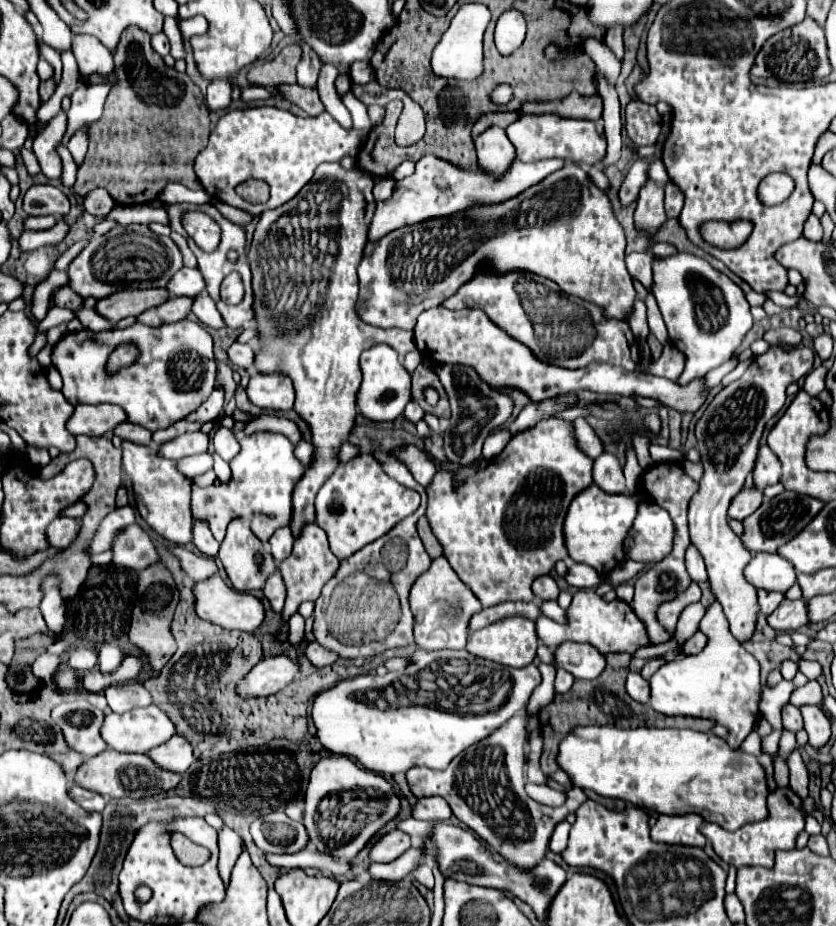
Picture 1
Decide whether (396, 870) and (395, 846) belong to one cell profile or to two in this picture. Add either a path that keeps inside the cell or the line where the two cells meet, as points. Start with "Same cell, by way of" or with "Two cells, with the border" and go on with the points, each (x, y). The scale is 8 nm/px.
Two cells, with the border (372, 862), (391, 863), (392, 861), (398, 859), (398, 857), (401, 857), (407, 850), (410, 850), (413, 844)

